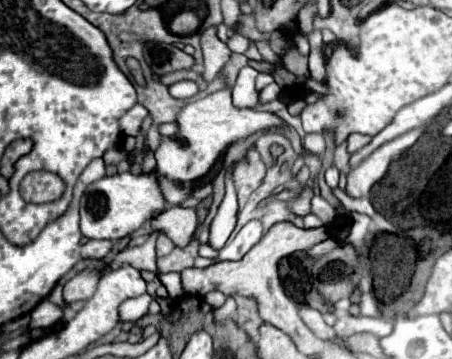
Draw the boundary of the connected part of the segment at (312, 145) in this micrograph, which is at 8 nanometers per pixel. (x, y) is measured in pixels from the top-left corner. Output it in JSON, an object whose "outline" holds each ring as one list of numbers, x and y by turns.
{"outline":[[306,134,304,136,304,148,316,156,322,156,324,154,324,136,322,134]]}

